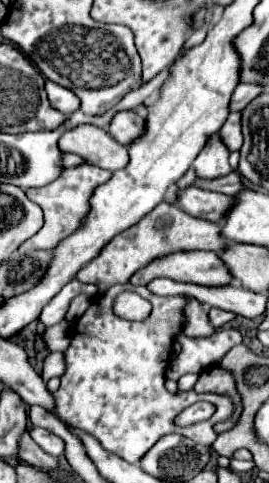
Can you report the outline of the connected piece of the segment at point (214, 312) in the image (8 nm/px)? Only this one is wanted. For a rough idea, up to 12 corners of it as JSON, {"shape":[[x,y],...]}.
{"shape":[[217,309],[209,311],[209,321],[215,329],[229,323],[233,313]]}

